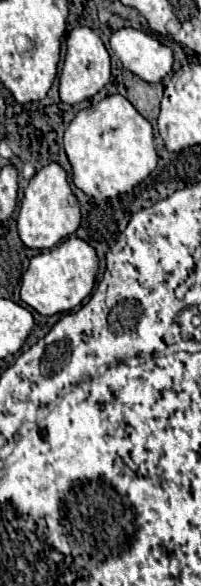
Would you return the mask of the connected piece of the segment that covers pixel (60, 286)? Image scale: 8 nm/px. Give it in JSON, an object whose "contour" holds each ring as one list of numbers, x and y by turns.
{"contour":[[72,235,58,247,42,251,40,255,32,257,28,271,24,273,20,283,20,299,40,315,72,311,80,307,84,299,90,297,96,283,96,271,98,271,96,251,80,237]]}

